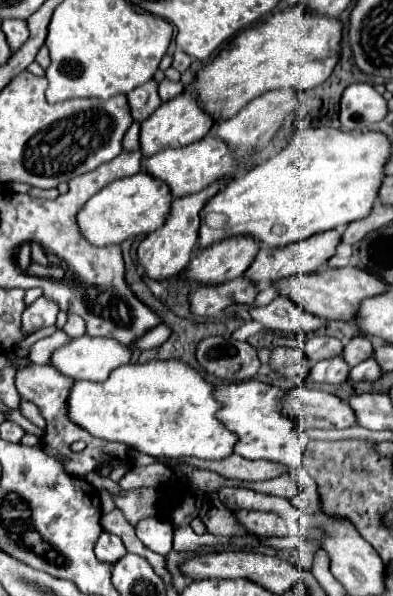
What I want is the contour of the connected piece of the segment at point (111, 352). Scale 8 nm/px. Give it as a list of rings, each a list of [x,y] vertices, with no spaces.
[[[73,338],[71,344],[59,348],[51,356],[51,364],[75,380],[103,382],[111,370],[131,362],[131,348],[113,338]]]

